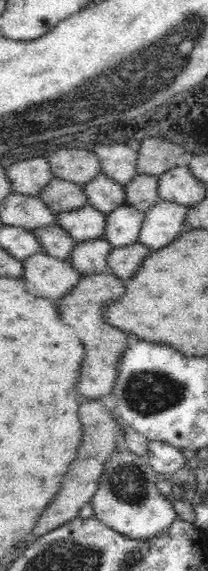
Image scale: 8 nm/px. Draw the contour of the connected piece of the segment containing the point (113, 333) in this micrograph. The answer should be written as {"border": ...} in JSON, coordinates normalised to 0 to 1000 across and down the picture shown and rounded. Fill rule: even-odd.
{"border":[[[524,475],[399,480],[380,496],[361,499],[361,506],[341,506],[313,520],[274,527],[274,541],[293,545],[303,566],[361,573],[380,594],[418,604],[418,625],[399,629],[389,664],[380,664],[380,692],[409,692],[428,699],[466,701],[495,692],[534,688],[543,674],[553,674],[553,660],[572,653],[591,618],[611,611],[611,587],[572,576],[534,573],[495,553],[505,534],[591,520],[601,503],[606,497],[591,497],[572,485]],[[428,604],[457,604],[457,608],[428,608]]]}

